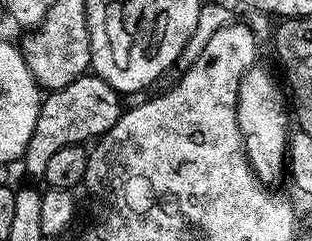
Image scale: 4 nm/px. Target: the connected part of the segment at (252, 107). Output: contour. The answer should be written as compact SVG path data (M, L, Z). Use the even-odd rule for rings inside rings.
M262 64L251 66L239 82L237 100L237 124L243 137L243 151L251 165L251 171L259 175L260 182L275 184L285 174L287 160L287 135L289 133L289 106L285 94L279 91L275 78Z

